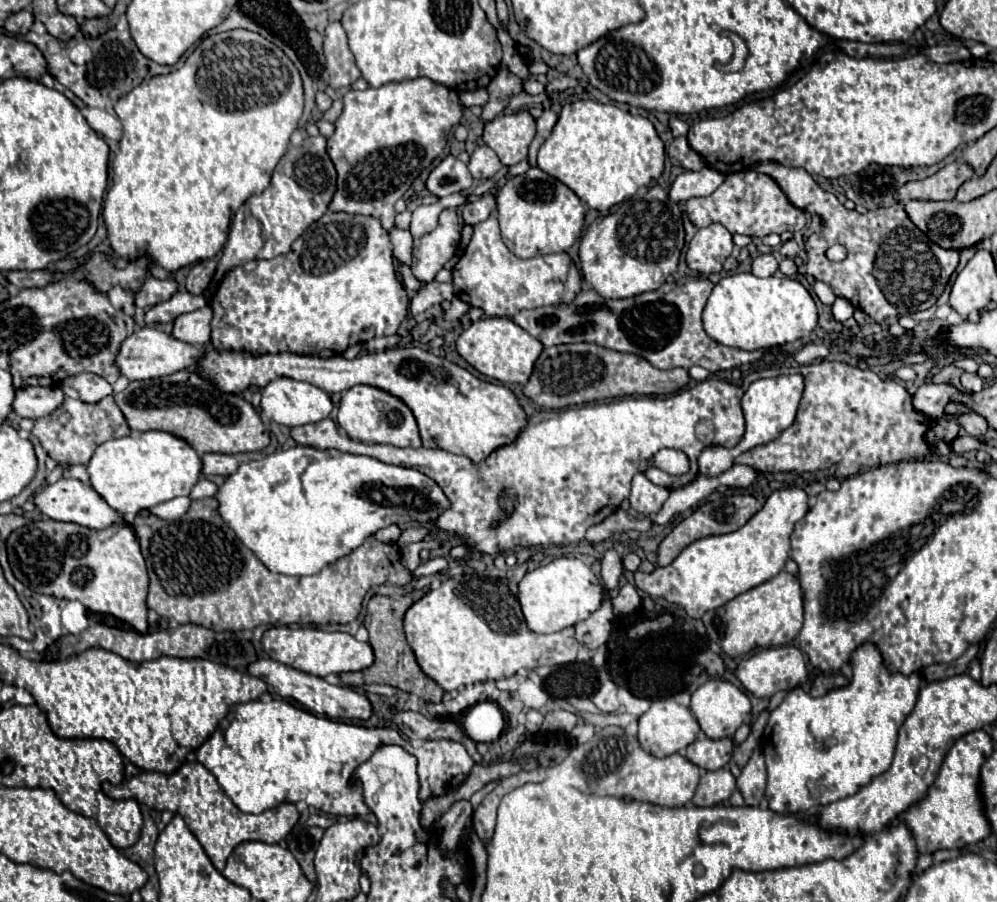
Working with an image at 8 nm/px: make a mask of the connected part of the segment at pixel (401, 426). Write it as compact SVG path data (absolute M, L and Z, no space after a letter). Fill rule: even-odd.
M354 385L352 389L342 393L340 411L336 417L338 425L348 433L350 439L360 443L380 443L380 445L396 445L396 447L420 447L420 435L416 419L406 403L398 397L372 387L372 385Z

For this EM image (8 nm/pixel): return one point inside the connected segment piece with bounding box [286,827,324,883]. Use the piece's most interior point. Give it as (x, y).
(302, 842)

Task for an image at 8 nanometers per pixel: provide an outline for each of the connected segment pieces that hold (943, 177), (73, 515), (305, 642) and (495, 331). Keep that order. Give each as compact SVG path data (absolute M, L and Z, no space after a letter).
M948 163L936 175L922 181L910 181L898 189L900 201L926 199L926 201L950 201L954 199L958 187L974 175L974 169L968 163Z
M60 479L54 485L46 485L42 491L36 493L34 503L50 519L56 519L56 521L72 521L72 523L78 523L78 525L88 527L88 529L106 529L106 527L110 527L114 523L122 523L124 521L122 515L116 509L112 509L94 491L92 485L82 483L78 479Z
M270 627L264 633L262 643L270 659L316 677L326 677L330 673L344 673L344 671L362 671L374 663L374 653L370 643L356 641L352 635L340 631L320 631L312 627L308 629Z
M486 317L468 325L460 333L456 339L456 351L482 375L498 379L504 385L524 385L532 373L534 361L542 351L542 343L538 339L532 339L532 335L528 335L522 327L516 327L516 323L508 317Z

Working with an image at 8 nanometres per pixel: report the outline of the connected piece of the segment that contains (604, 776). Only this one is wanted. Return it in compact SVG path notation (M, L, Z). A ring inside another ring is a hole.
M604 727L598 729L598 733L582 745L576 745L570 755L560 763L560 765L550 765L550 767L538 767L532 771L520 771L510 777L502 777L500 783L492 793L484 797L480 807L474 813L474 827L480 835L480 839L486 843L492 837L494 823L496 823L496 809L500 799L514 791L516 787L524 783L536 783L544 781L550 777L564 779L568 785L584 791L584 793L594 793L594 795L614 795L620 799L636 799L636 801L648 801L656 803L662 807L684 807L692 801L696 785L700 781L700 767L688 761L684 755L674 753L668 757L654 757L646 753L636 737L626 739L624 729L620 727Z

